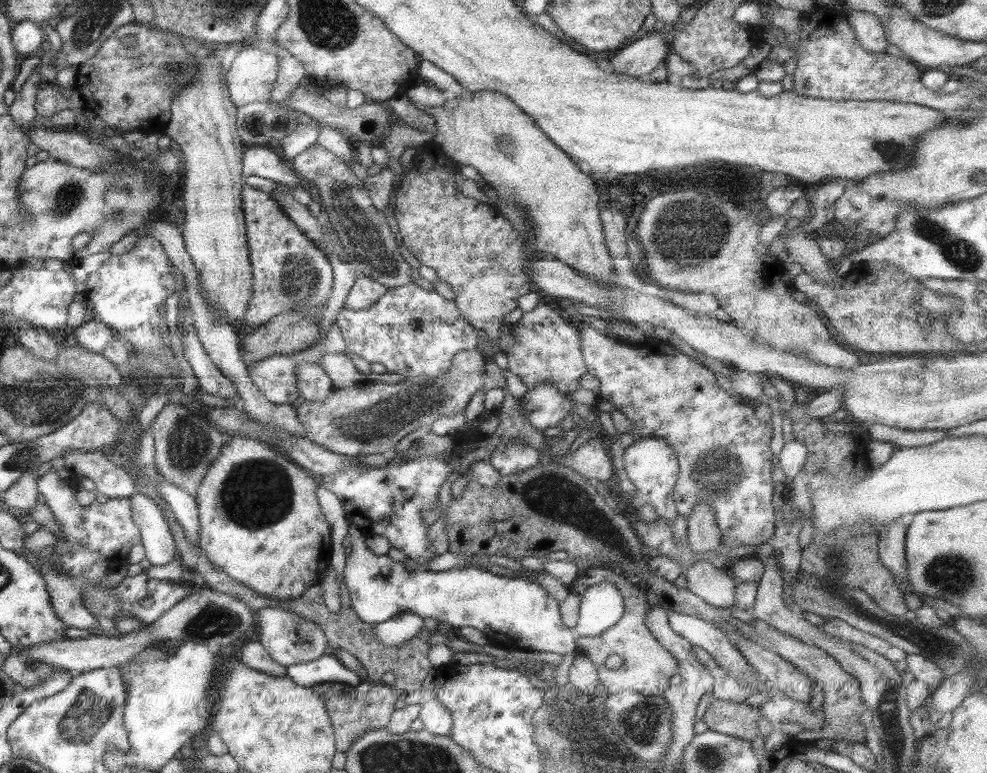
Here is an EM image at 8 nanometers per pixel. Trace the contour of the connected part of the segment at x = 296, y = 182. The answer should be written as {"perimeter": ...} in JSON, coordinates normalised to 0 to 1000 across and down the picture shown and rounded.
{"perimeter":[[[262,189],[248,190],[243,228],[245,233],[250,228],[275,233],[275,235],[287,238],[291,243],[305,239],[305,234],[299,226],[293,208],[285,206],[281,194]]]}

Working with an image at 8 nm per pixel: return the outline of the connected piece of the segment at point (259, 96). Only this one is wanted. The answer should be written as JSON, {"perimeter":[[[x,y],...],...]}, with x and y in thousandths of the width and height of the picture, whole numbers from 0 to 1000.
{"perimeter":[[[247,57],[227,96],[228,114],[237,137],[272,132],[282,83],[279,69]]]}

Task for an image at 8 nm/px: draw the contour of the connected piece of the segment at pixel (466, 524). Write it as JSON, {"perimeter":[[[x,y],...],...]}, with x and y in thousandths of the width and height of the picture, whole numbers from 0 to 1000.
{"perimeter":[[[548,598],[542,605],[530,608],[526,613],[506,616],[506,624],[497,631],[477,621],[469,629],[467,642],[457,644],[452,657],[446,661],[445,669],[449,666],[451,674],[453,712],[459,715],[467,715],[471,721],[514,717],[514,722],[518,724],[527,724],[530,719],[546,721],[570,712],[574,714],[576,726],[582,724],[589,732],[626,732],[636,743],[637,750],[650,759],[656,758],[656,763],[660,761],[666,771],[668,784],[676,793],[686,792],[703,797],[729,811],[733,816],[747,818],[774,841],[784,842],[775,828],[766,823],[760,807],[745,801],[740,794],[740,788],[718,784],[697,763],[687,761],[681,753],[663,744],[651,724],[653,708],[644,693],[637,673],[619,665],[617,655],[613,655],[611,644],[607,644],[607,639],[593,618],[567,599]]]}

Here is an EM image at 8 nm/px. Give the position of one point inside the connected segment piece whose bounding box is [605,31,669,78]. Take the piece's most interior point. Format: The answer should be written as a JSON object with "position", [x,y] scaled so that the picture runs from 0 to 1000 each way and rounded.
{"position":[649,72]}

